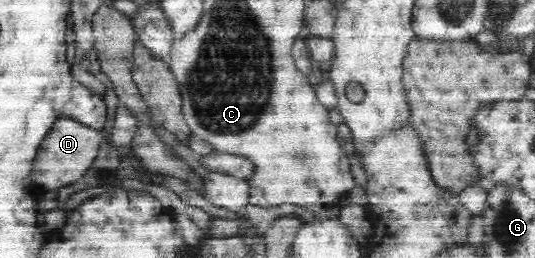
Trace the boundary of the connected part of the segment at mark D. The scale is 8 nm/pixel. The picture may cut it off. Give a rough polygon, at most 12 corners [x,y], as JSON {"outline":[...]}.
{"outline":[[58,119],[37,151],[32,180],[49,192],[81,179],[100,132]]}

